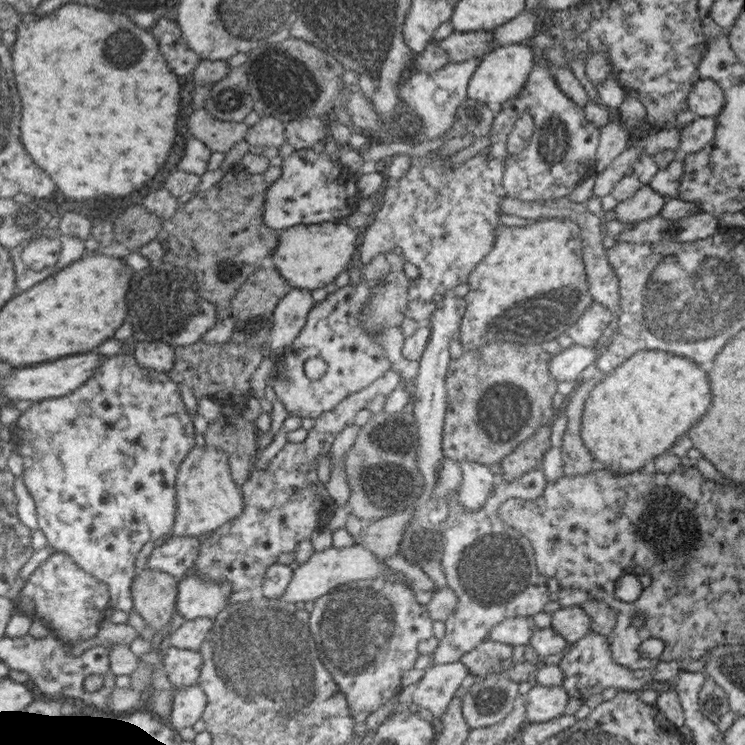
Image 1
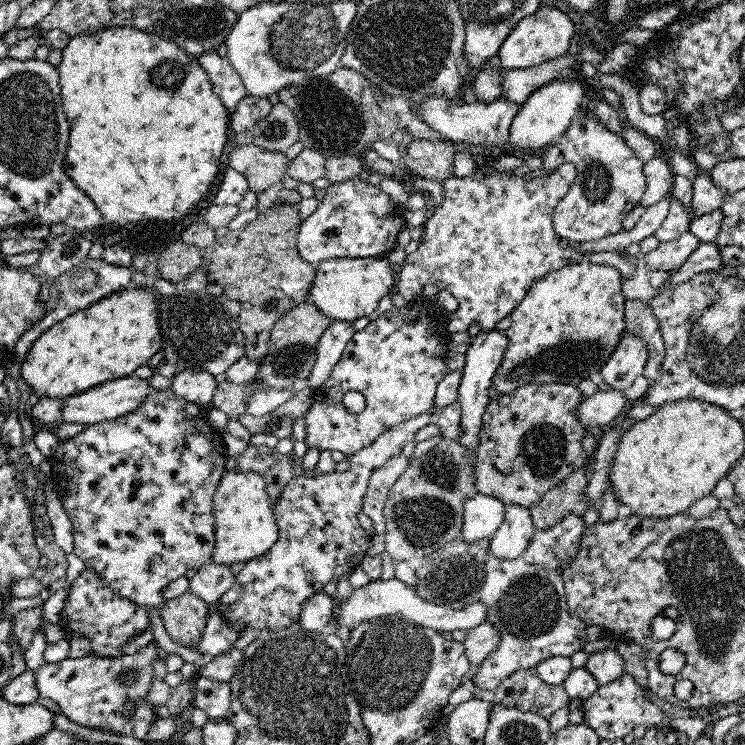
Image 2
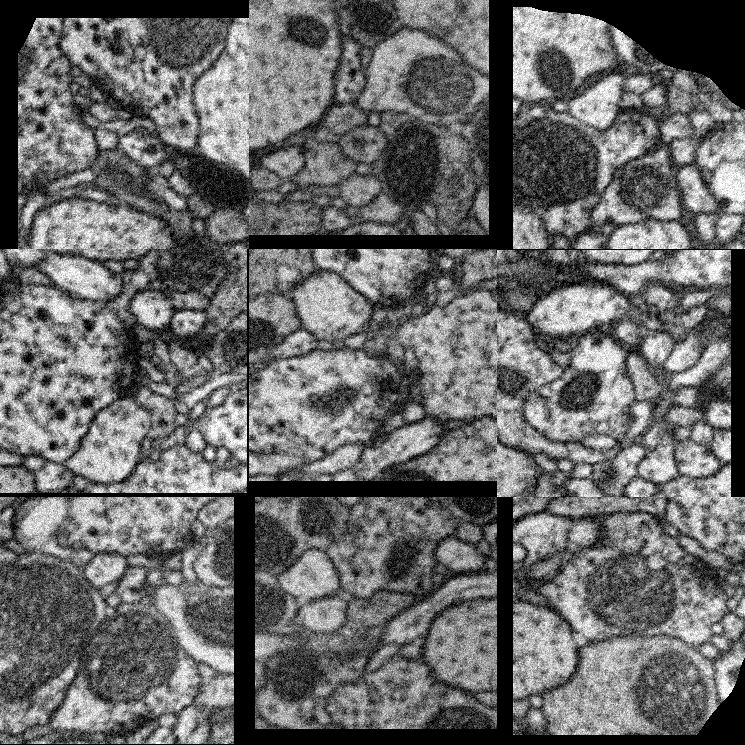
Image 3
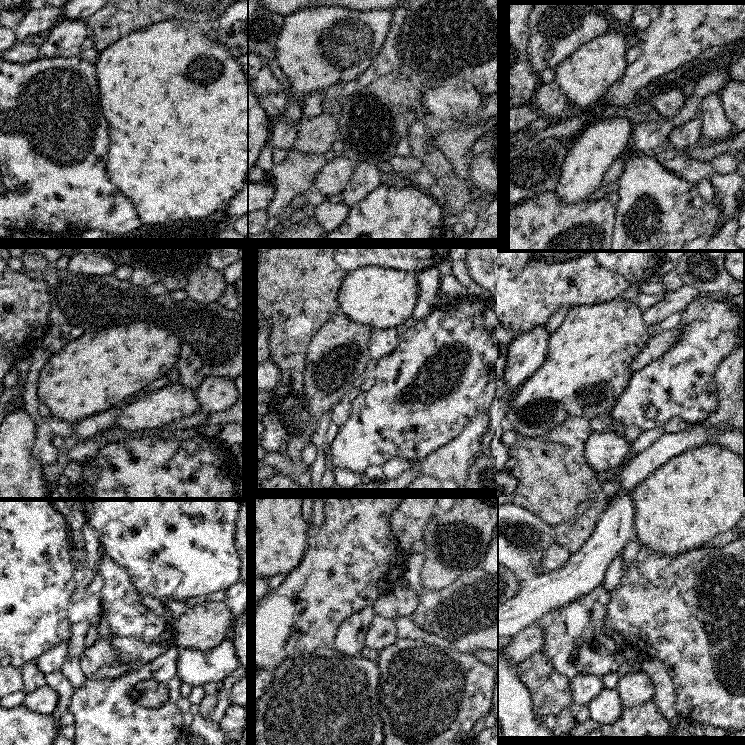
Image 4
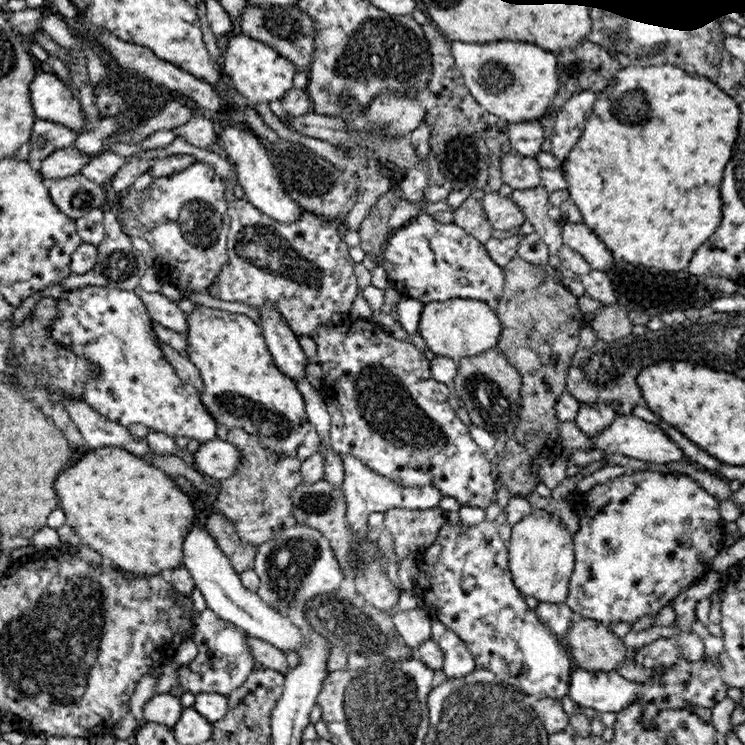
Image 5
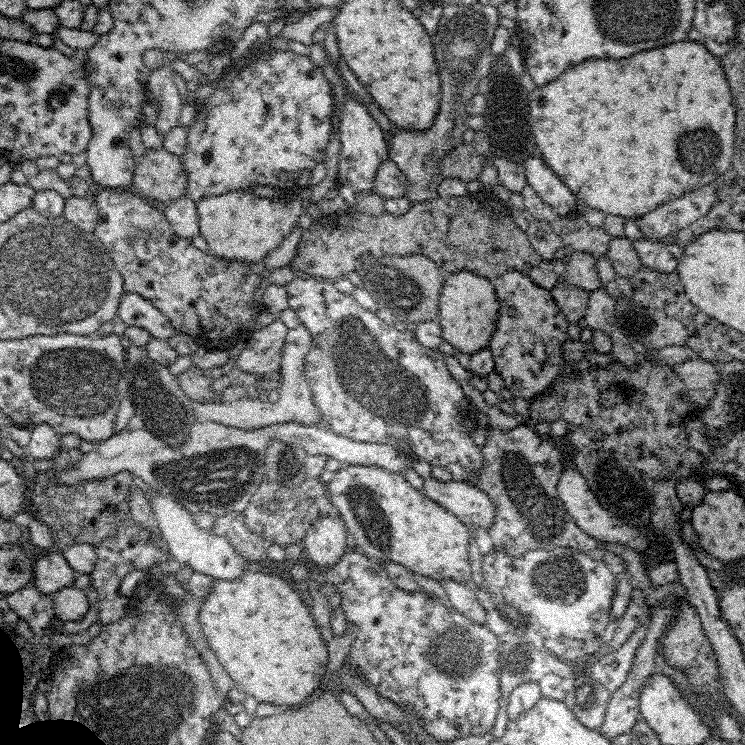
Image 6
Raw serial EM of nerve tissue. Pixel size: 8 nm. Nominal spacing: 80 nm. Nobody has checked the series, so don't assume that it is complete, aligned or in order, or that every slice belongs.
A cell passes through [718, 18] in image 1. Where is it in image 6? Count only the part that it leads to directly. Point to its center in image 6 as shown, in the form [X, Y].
[678, 725]

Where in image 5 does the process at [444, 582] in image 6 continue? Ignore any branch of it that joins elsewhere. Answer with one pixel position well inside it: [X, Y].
[166, 314]

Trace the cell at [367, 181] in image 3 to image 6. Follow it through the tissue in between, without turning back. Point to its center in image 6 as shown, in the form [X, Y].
[580, 274]

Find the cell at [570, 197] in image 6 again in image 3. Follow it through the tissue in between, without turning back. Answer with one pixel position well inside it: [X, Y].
[285, 164]

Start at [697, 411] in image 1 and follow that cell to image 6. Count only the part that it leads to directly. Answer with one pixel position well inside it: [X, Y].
[268, 641]

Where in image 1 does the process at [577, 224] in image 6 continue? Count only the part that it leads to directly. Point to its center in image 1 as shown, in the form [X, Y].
[221, 136]

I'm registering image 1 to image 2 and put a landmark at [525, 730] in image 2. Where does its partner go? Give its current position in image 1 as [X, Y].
[492, 693]

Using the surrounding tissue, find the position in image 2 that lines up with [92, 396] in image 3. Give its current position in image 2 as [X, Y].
[196, 489]

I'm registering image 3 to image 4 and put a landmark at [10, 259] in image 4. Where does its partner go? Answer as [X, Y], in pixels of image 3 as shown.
[77, 96]

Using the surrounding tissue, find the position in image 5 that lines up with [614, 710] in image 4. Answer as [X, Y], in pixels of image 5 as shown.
[185, 727]

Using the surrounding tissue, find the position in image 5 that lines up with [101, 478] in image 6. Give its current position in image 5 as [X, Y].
[288, 688]

